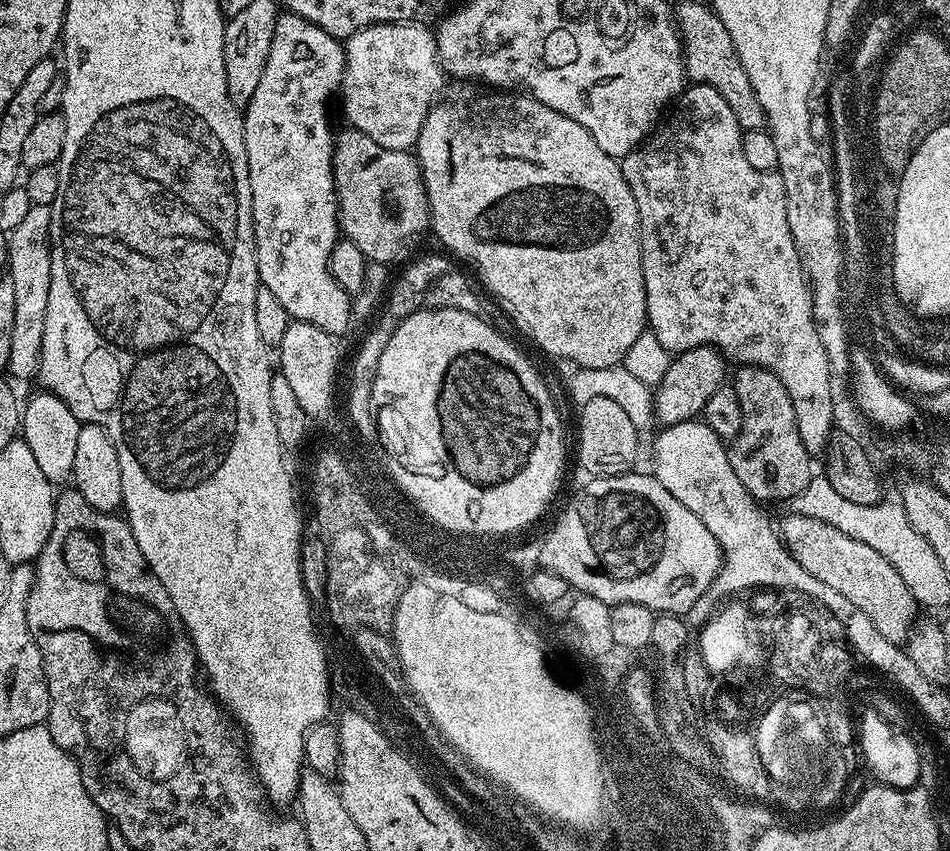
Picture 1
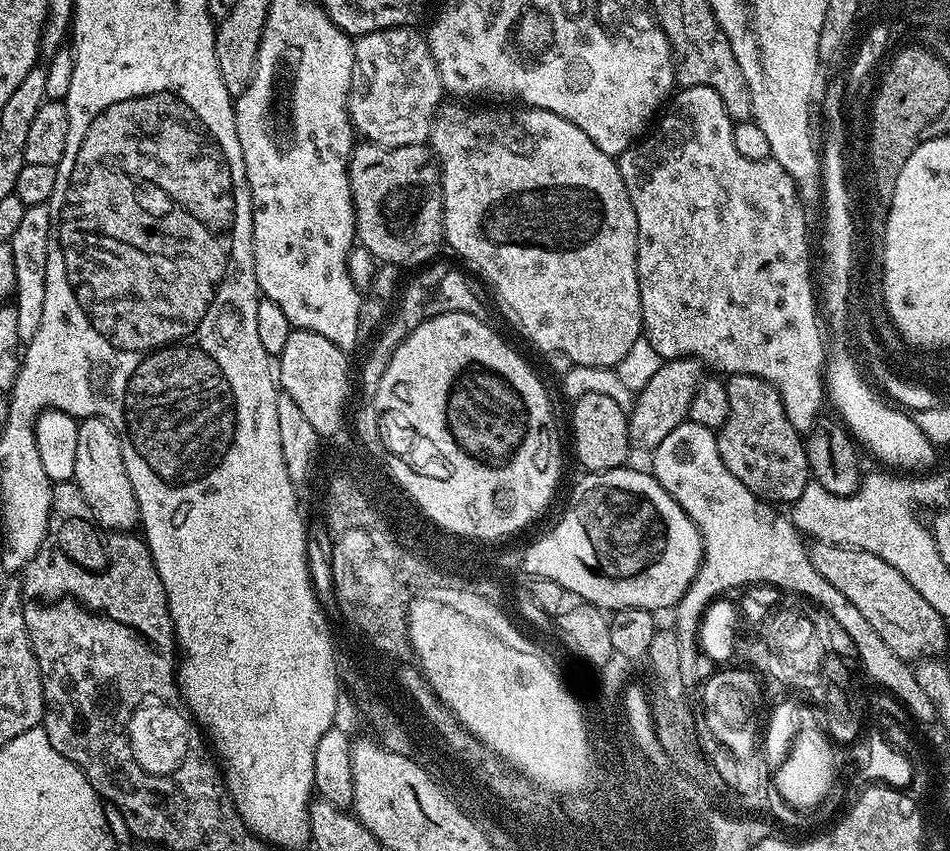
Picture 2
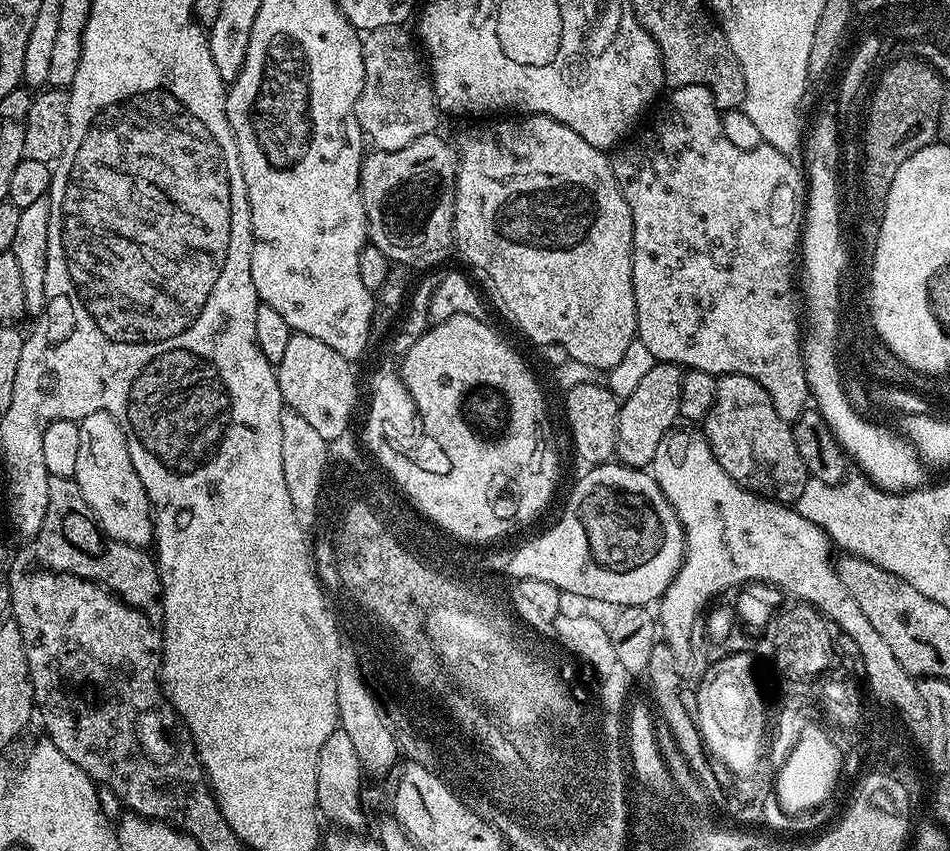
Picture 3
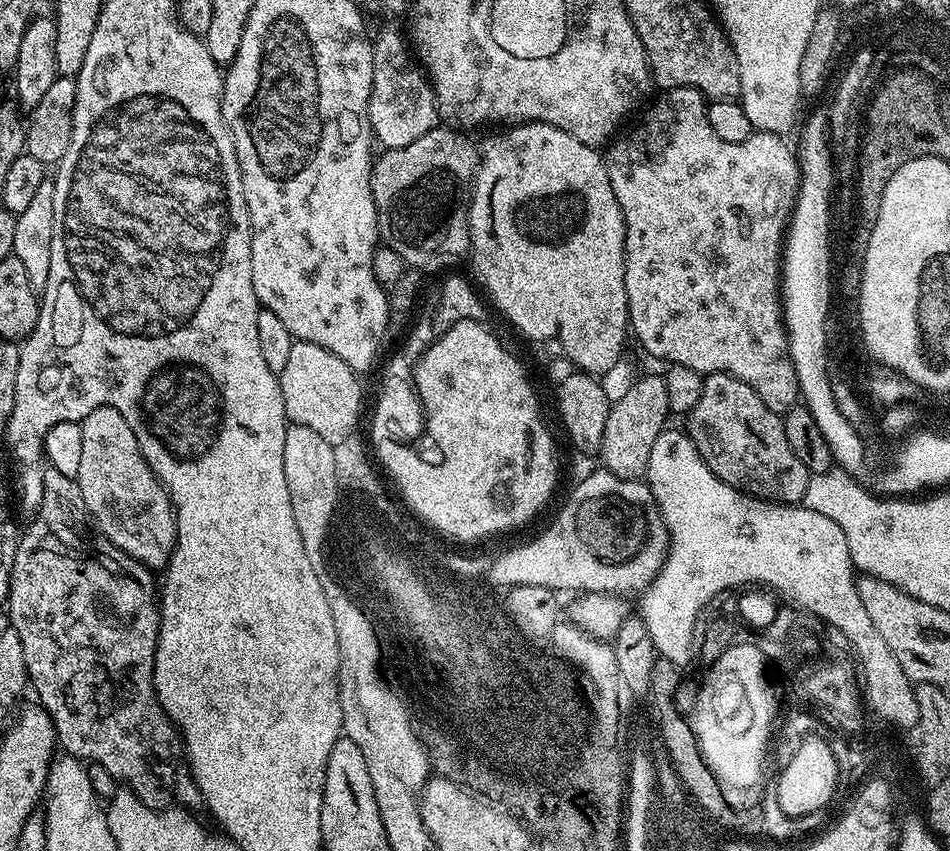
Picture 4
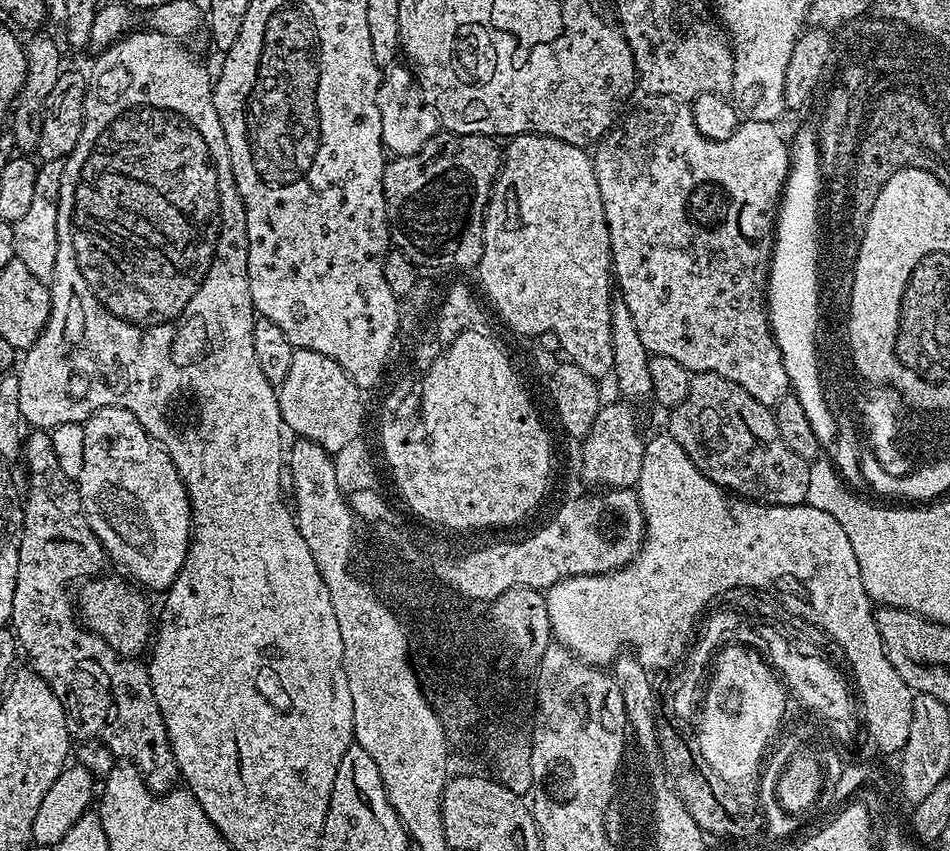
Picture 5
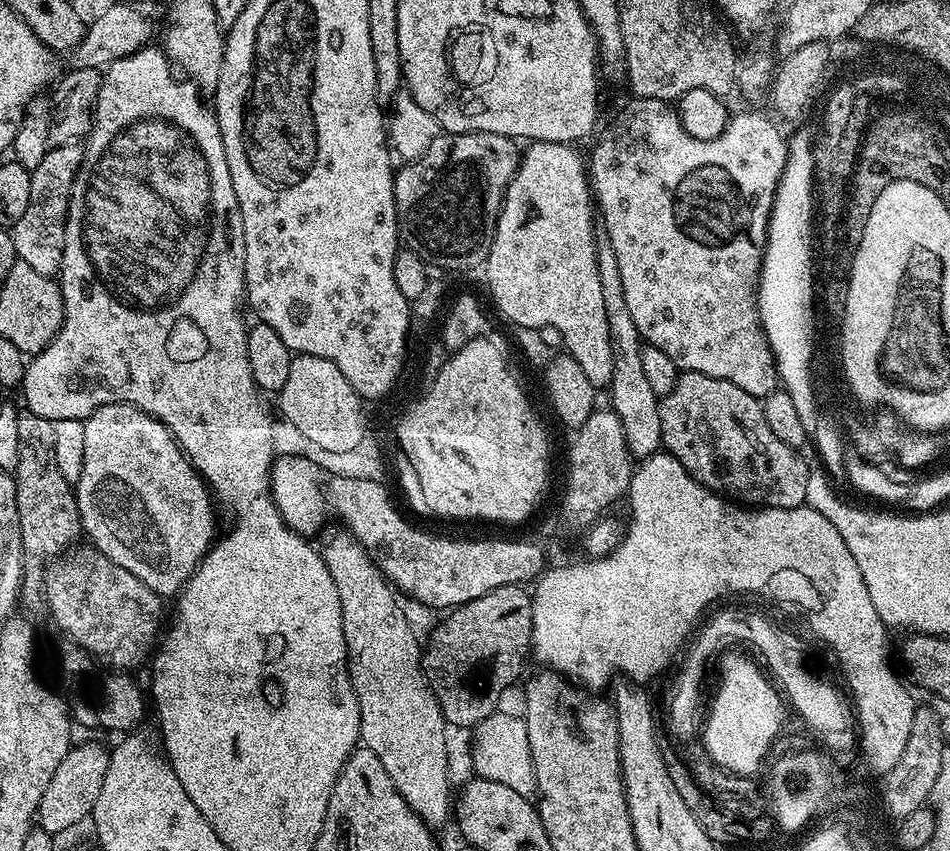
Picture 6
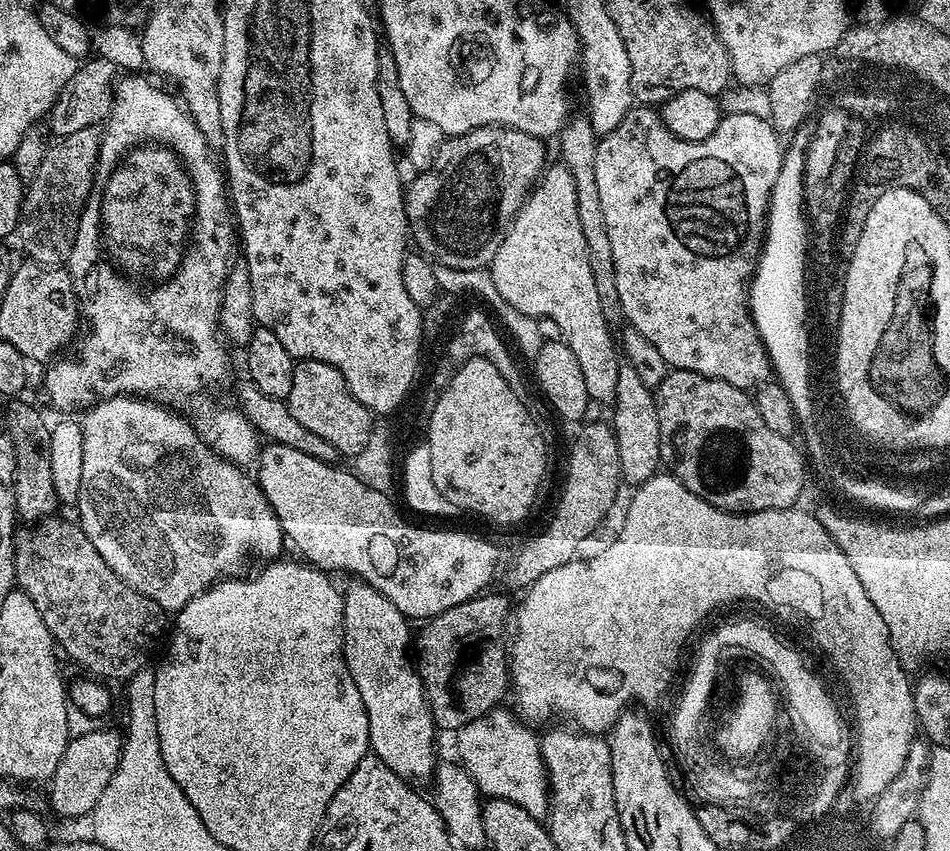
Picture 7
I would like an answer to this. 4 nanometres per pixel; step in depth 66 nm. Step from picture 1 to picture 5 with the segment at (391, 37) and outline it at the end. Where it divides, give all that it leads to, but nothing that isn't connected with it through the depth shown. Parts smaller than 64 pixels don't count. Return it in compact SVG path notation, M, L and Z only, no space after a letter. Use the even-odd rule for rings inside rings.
M397 62L383 73L376 101L382 114L382 142L393 157L420 152L422 146L426 146L426 142L441 131L440 120L426 102L420 83L413 76L411 67L403 63Z

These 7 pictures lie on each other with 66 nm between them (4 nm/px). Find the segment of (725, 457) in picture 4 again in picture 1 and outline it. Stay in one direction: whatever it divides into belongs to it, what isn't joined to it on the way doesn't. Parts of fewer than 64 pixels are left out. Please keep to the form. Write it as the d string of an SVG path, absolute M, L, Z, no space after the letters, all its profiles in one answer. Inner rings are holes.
M746 364L737 367L735 372L730 386L734 394L738 394L738 406L742 408L742 430L727 445L730 466L734 474L738 474L738 482L742 482L756 500L790 502L806 490L814 475L813 457L809 456L806 446L802 446L798 434L794 402L790 402L786 386L782 386L770 370Z

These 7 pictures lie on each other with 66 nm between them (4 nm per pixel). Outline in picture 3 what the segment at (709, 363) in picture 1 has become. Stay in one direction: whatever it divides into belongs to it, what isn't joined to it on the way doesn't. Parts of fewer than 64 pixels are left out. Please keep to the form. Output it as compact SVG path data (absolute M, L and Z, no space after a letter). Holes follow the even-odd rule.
M656 362L634 392L622 400L620 413L616 419L616 455L619 463L629 468L647 469L654 458L654 450L658 450L658 442L667 432L673 431L674 425L680 420L680 395L682 394L682 369L679 364Z

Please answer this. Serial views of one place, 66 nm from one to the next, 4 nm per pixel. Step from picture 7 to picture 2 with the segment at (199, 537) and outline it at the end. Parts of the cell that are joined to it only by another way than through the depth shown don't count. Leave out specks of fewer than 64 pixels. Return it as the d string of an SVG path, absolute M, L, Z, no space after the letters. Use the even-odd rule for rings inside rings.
M86 416L79 421L78 454L74 457L74 483L80 487L82 498L92 511L92 518L101 529L117 528L117 533L124 534L137 527L140 519L138 502L134 498L134 486L130 486L130 478L126 474L126 466L122 462L122 446L116 432L101 416Z

